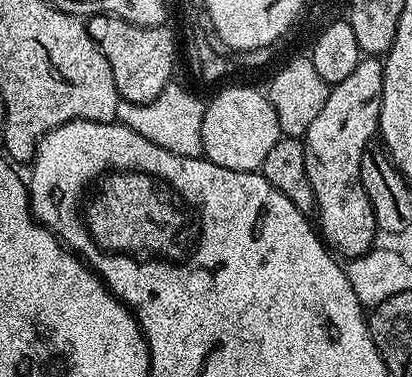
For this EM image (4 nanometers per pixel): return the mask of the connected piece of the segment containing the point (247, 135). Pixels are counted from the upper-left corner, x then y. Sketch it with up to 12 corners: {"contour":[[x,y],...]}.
{"contour":[[264,90],[208,100],[203,155],[257,171],[282,138]]}

